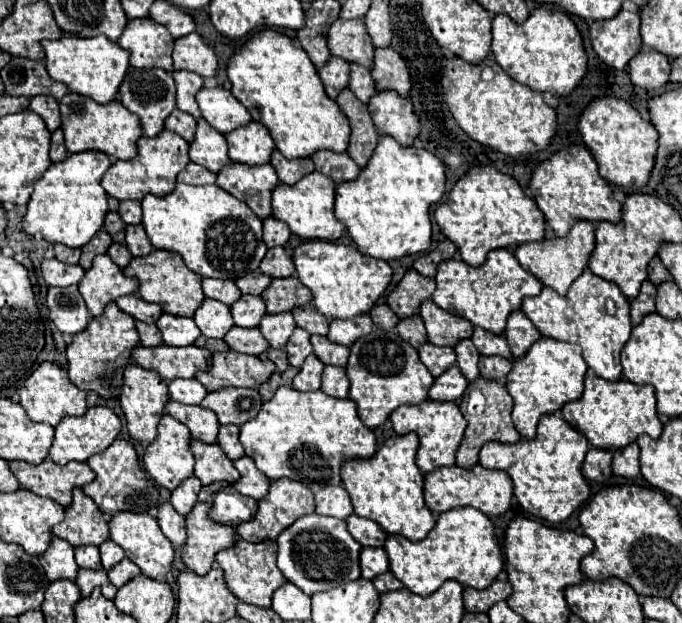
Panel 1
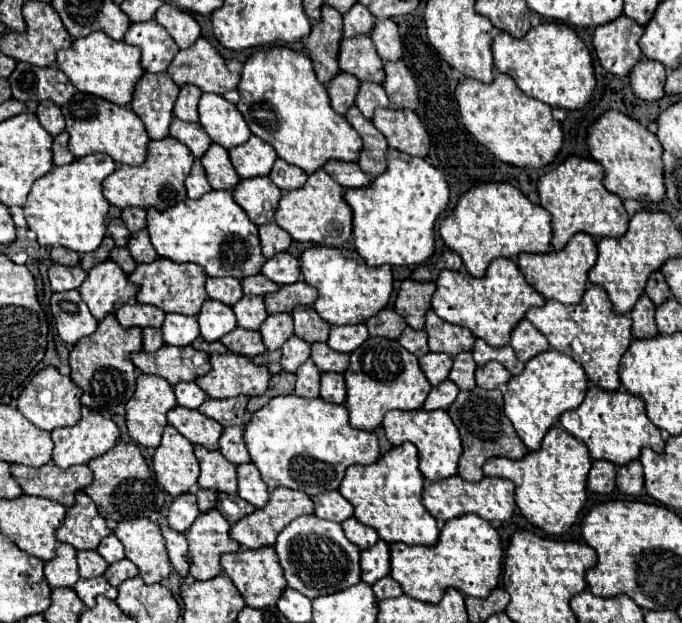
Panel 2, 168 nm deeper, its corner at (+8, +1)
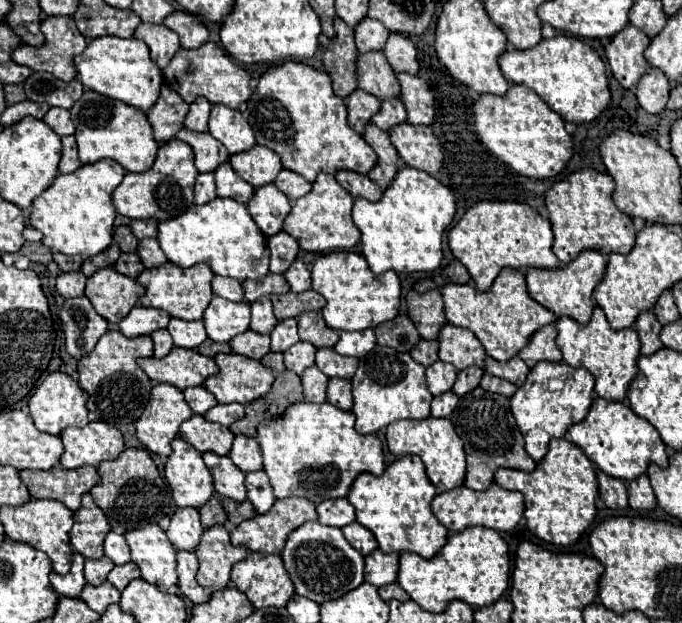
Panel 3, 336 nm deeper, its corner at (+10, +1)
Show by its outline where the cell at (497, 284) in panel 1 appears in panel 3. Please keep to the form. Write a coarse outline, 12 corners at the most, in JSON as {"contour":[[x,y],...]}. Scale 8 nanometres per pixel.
{"contour":[[510,267],[486,293],[448,283],[448,323],[508,361],[556,321]]}

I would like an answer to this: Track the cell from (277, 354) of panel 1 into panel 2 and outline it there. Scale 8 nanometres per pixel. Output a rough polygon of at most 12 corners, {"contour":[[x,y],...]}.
{"contour":[[280,349],[266,351],[254,361],[266,365],[270,373],[280,373]]}

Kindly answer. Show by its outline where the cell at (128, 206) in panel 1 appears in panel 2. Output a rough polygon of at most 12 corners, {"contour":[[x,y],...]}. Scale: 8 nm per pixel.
{"contour":[[124,209],[122,221],[136,233],[146,227],[146,209]]}

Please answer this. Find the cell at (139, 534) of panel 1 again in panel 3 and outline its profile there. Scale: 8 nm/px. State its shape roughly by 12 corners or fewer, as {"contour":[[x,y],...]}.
{"contour":[[156,523],[126,531],[142,579],[178,583],[176,549]]}

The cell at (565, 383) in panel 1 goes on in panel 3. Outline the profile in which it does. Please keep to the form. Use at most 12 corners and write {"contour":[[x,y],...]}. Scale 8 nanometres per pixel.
{"contour":[[540,361],[510,399],[534,461],[586,417],[594,377]]}

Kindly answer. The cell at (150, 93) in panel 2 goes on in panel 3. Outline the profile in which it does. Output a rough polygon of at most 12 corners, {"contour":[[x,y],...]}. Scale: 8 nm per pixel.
{"contour":[[162,85],[146,113],[160,143],[182,129],[188,103]]}

